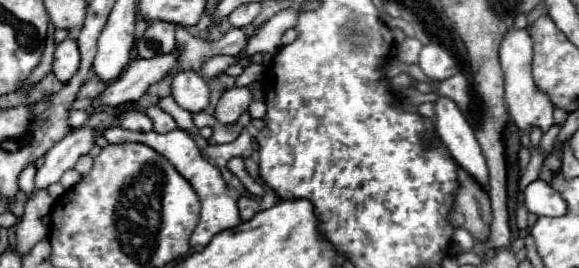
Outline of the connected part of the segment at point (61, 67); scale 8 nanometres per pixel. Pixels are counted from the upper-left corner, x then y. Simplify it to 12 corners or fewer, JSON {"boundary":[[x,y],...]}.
{"boundary":[[74,38],[56,46],[52,72],[68,82],[80,64]]}

